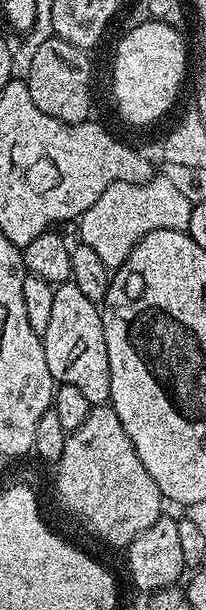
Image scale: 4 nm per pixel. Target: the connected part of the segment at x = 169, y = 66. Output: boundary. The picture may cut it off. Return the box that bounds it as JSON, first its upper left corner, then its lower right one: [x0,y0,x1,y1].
[111,21,187,125]

